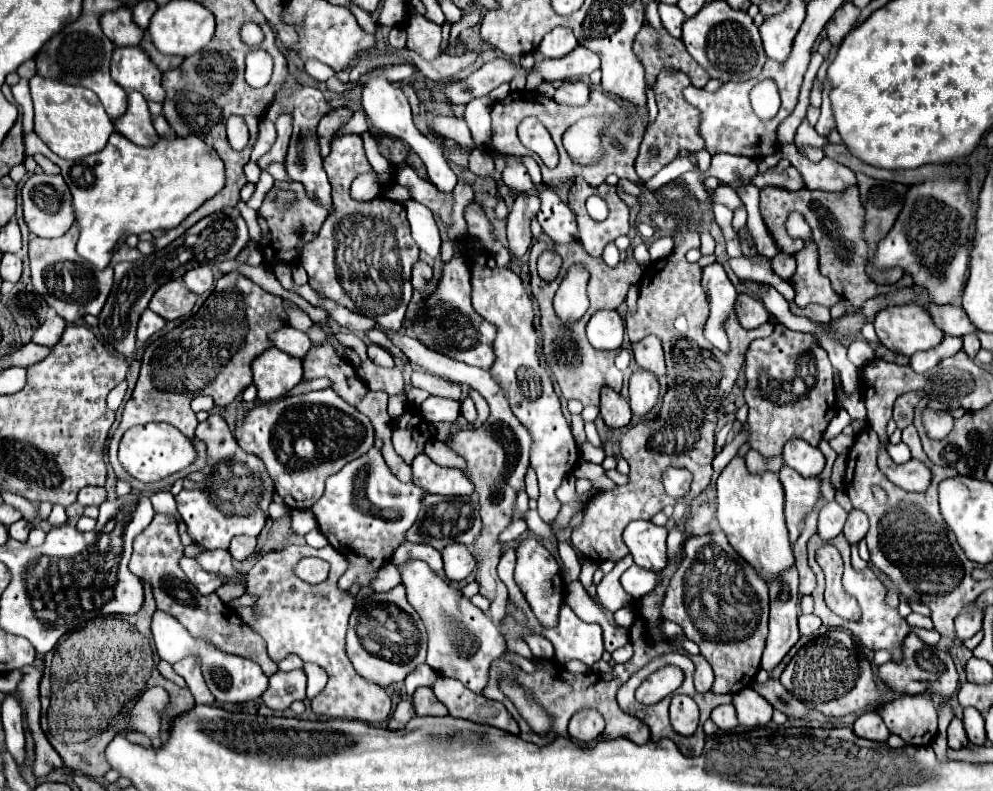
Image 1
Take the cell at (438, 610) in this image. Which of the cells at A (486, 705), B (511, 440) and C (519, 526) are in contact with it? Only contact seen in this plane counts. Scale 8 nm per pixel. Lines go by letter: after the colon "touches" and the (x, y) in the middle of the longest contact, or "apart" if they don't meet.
A: touches (460, 682)
B: touches (492, 620)
C: apart

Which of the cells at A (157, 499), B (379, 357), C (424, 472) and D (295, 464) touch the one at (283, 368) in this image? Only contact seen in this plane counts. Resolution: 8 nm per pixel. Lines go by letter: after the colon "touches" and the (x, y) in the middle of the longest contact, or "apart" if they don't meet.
A: apart
B: apart
C: apart
D: touches (274, 399)

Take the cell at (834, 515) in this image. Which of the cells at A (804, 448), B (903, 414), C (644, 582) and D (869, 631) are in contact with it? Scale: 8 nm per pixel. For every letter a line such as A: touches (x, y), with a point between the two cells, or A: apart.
A: apart
B: apart
C: apart
D: touches (819, 537)

